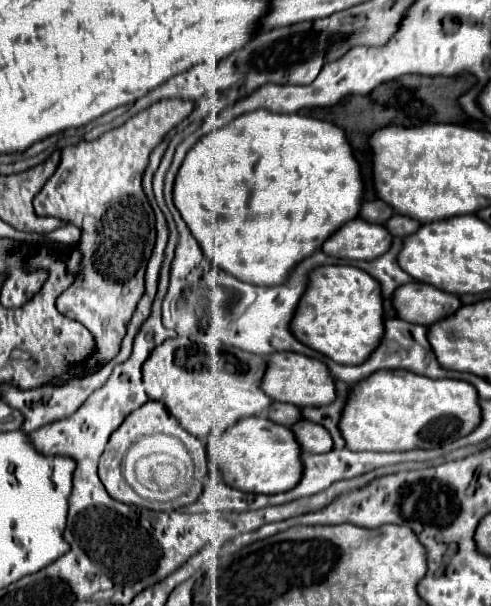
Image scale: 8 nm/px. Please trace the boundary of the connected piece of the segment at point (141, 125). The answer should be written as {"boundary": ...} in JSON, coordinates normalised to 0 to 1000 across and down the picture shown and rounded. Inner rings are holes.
{"boundary":[[[328,165],[291,185],[267,191],[251,208],[214,218],[206,228],[189,234],[161,234],[157,241],[136,241],[124,248],[124,267],[112,287],[96,297],[84,317],[71,323],[67,340],[75,356],[108,356],[132,363],[136,370],[153,370],[165,380],[161,416],[165,436],[153,465],[114,495],[116,512],[136,525],[161,528],[177,541],[185,541],[193,578],[177,591],[177,607],[198,607],[218,601],[238,587],[242,568],[259,545],[259,528],[275,515],[283,492],[291,488],[291,449],[299,442],[299,429],[316,406],[316,356],[287,310],[287,290],[299,277],[308,248],[332,231],[332,224],[356,211],[373,195],[381,195],[393,182],[389,168],[377,165]]]}

